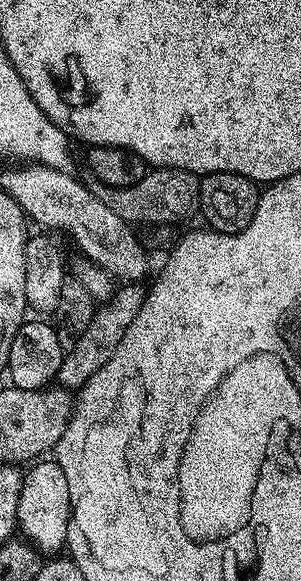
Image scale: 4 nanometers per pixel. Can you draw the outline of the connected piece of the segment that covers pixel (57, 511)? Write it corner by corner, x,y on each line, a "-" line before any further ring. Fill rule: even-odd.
54,458
37,459
29,468
32,469
25,471
20,481
16,523
23,539
34,545
37,552
56,554
68,542
68,522
72,513
70,486
66,486
66,474
62,474
62,466

